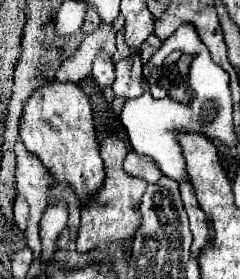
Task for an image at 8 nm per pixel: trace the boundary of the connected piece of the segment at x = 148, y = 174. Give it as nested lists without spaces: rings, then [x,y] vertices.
[[[128,151],[126,159],[124,159],[124,171],[132,177],[138,177],[138,179],[144,179],[146,183],[156,183],[160,177],[162,177],[162,171],[160,167],[148,159],[148,157],[142,157],[134,151]]]

